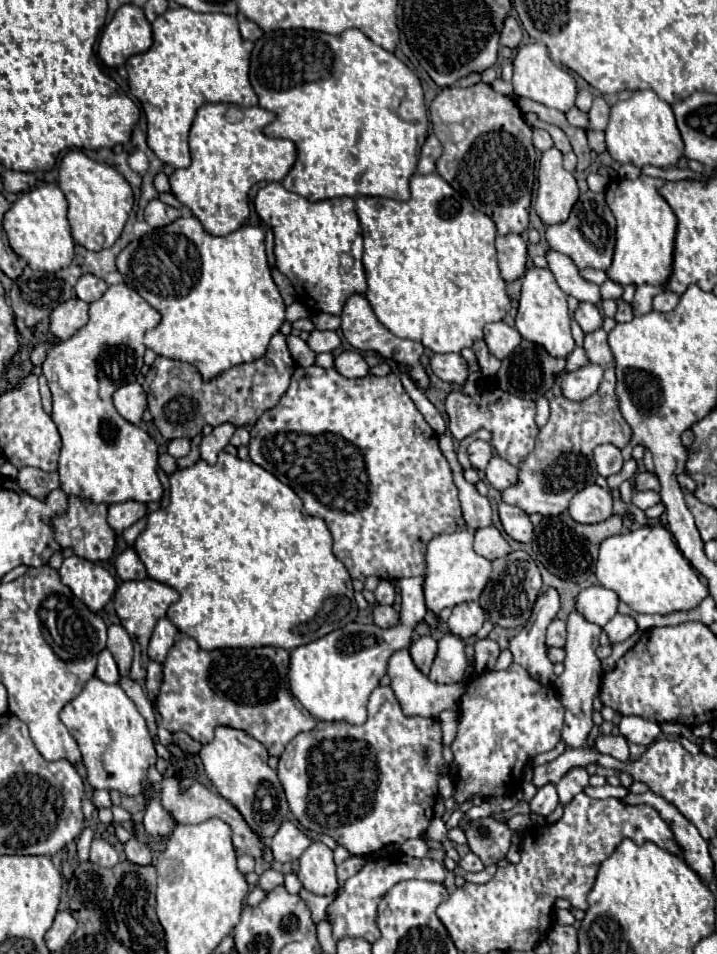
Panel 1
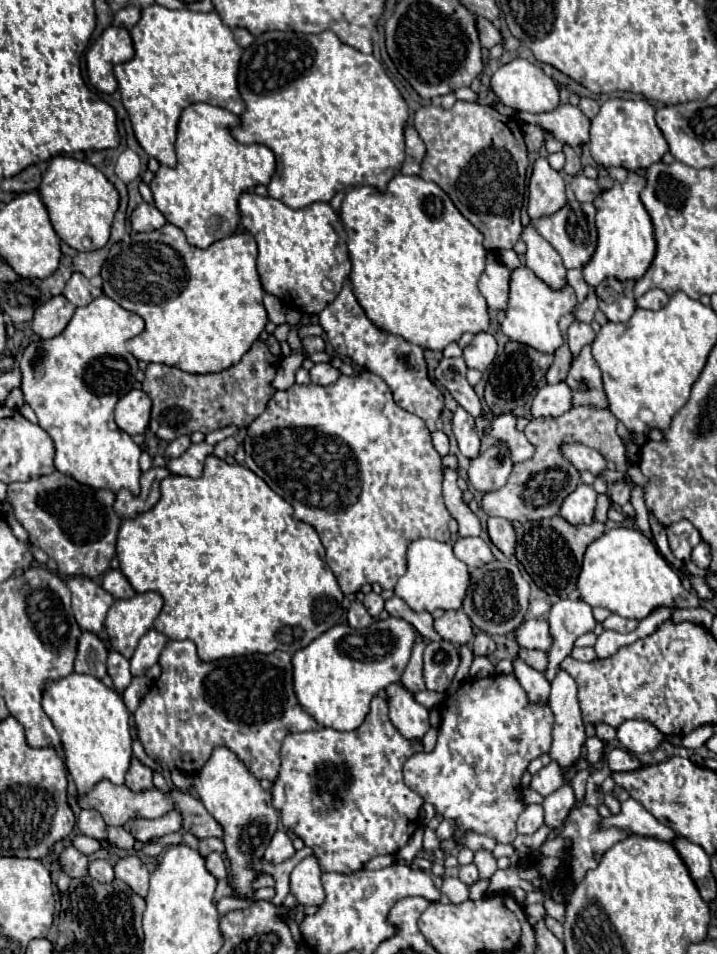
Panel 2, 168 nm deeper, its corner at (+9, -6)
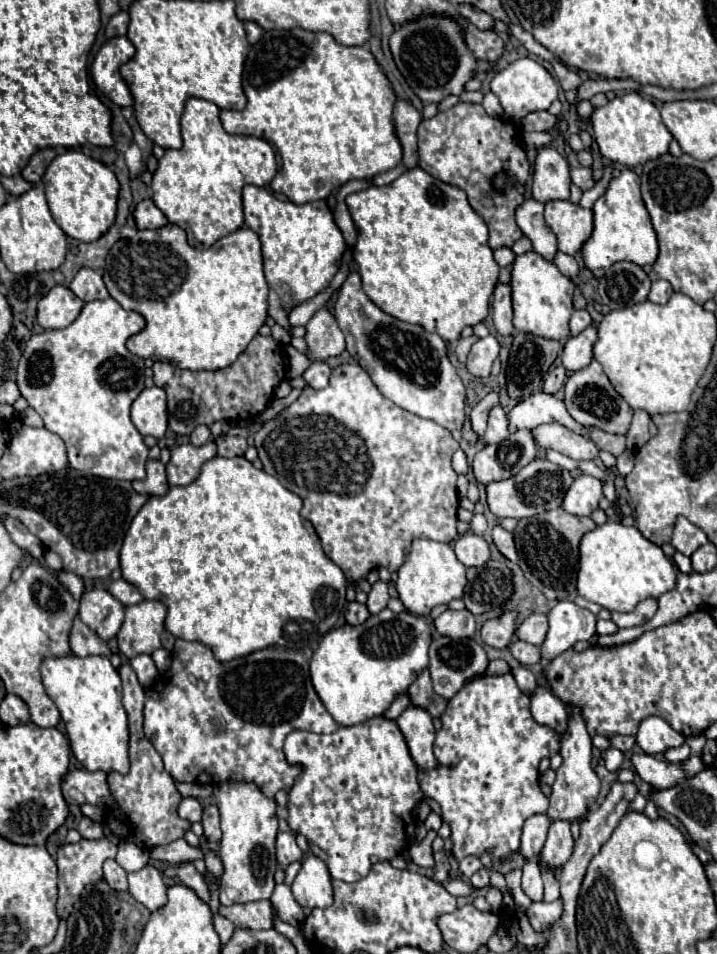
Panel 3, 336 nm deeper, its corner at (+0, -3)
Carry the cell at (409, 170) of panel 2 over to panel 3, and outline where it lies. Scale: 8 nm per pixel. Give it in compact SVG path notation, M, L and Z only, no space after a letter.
M397 98L395 110L393 110L393 124L395 124L395 134L401 142L403 148L403 164L407 168L417 166L417 128L421 122L421 114L405 100Z

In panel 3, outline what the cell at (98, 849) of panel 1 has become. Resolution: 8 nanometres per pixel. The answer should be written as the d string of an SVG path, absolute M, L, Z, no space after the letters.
M115 860L103 864L103 878L113 890L127 890L127 872Z

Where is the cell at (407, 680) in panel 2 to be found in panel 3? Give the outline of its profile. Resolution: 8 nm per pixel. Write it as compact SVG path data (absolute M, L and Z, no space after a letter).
M429 670L419 674L419 678L409 686L407 696L409 696L411 706L419 706L419 708L427 710L433 718L439 718L447 706L447 700L443 700L441 696L435 694L435 690L431 686Z

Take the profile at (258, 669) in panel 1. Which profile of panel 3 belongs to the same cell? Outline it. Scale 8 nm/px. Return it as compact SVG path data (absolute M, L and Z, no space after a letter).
M177 640L171 652L171 668L161 676L157 688L151 688L149 694L145 694L145 736L161 754L165 770L177 782L189 784L215 786L221 782L251 782L259 786L267 798L275 798L279 790L289 792L299 776L299 766L291 766L285 760L283 740L287 734L293 730L331 734L339 728L311 684L311 654L311 648L285 650L271 646L243 658L219 662L209 646Z

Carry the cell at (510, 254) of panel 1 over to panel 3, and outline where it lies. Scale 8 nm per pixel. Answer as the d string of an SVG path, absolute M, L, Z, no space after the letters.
M497 284L495 296L493 296L493 324L495 324L497 334L511 336L515 332L511 318L513 318L511 288L509 288L509 284Z

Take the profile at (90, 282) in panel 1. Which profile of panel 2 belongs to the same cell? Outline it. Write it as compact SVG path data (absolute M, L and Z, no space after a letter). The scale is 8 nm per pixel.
M74 273L62 293L72 305L76 307L86 307L90 301L94 301L96 297L102 295L102 289L96 289L90 285L90 281L82 275L82 273Z

